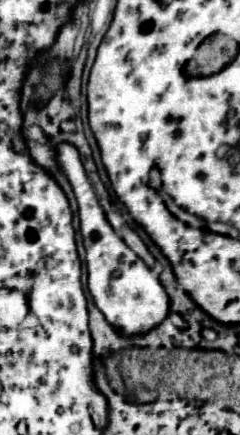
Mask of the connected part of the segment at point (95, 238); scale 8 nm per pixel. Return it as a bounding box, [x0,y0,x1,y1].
[58,143,170,337]

